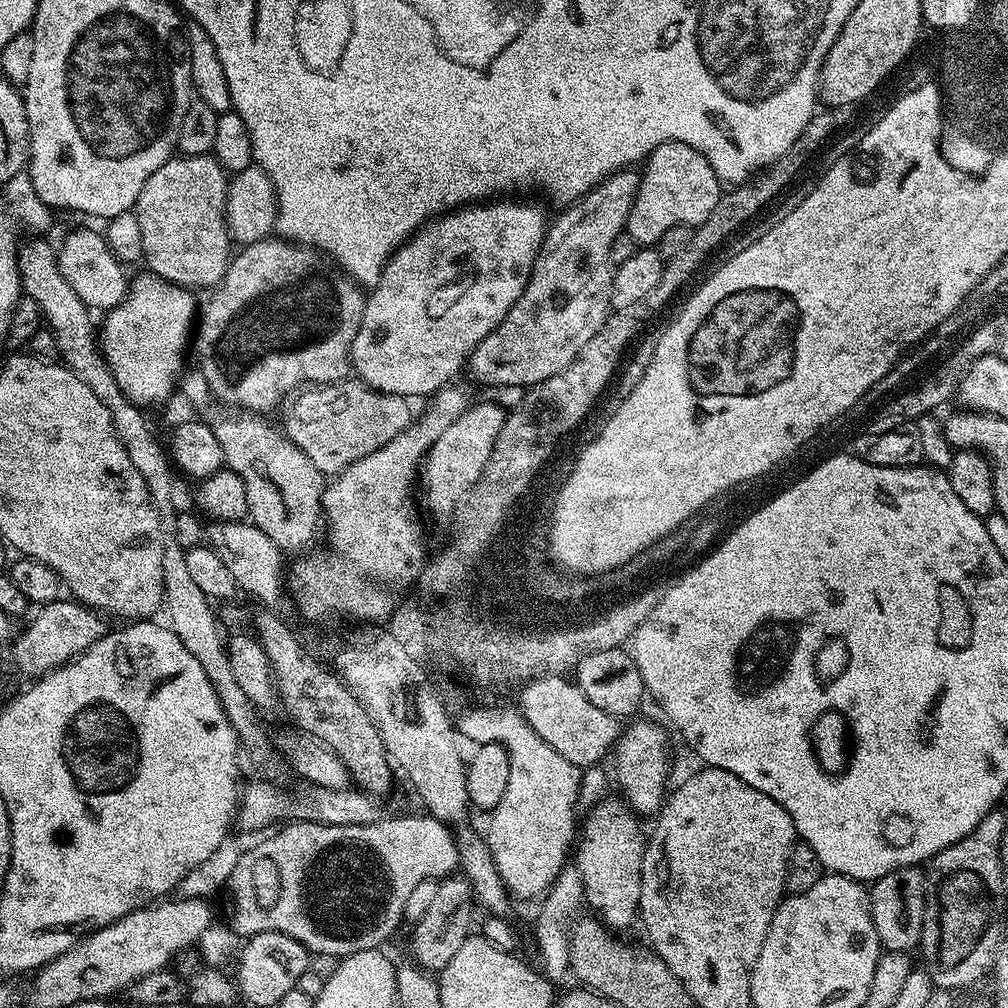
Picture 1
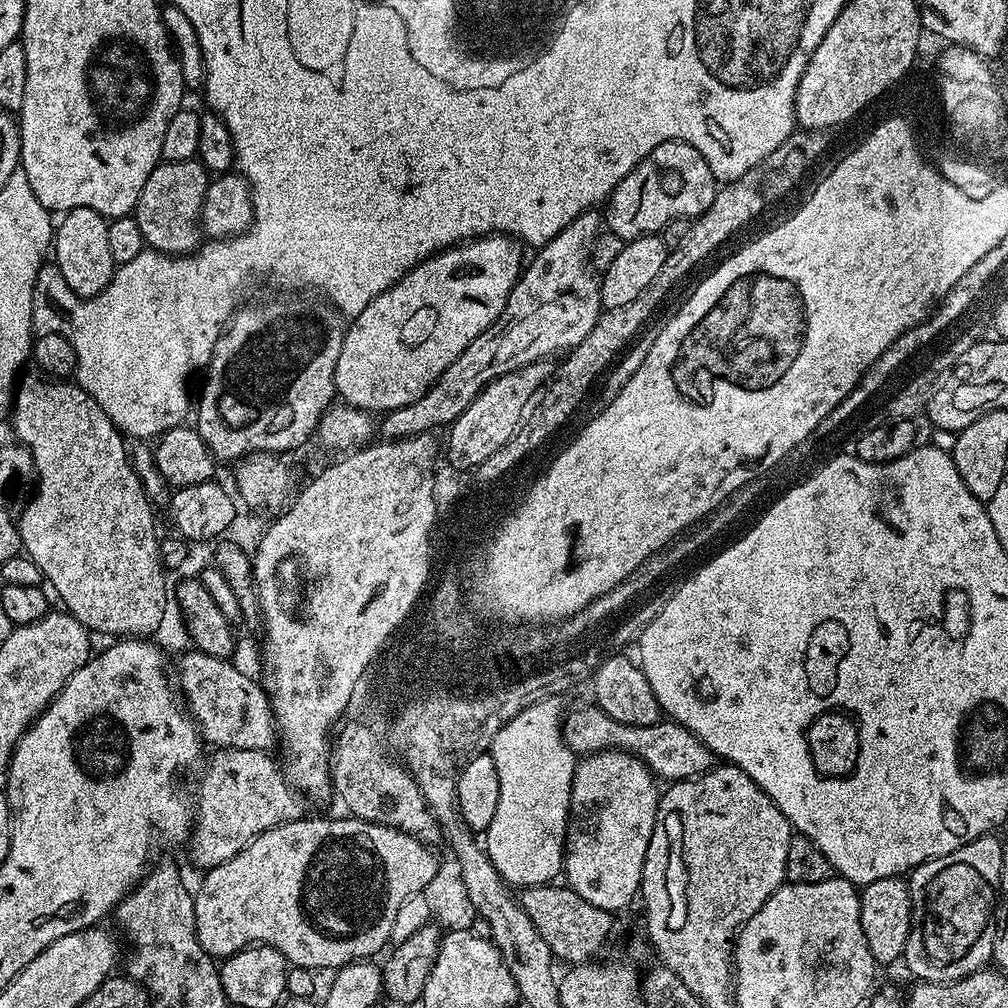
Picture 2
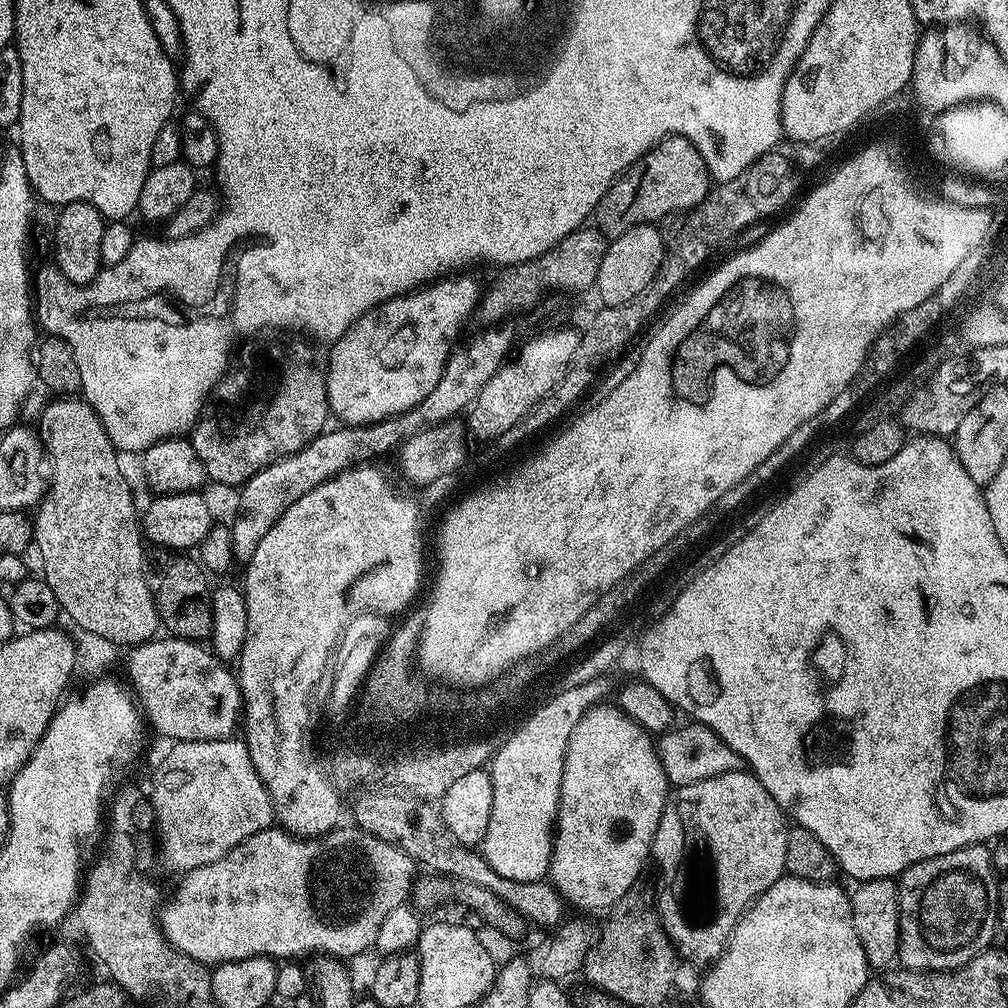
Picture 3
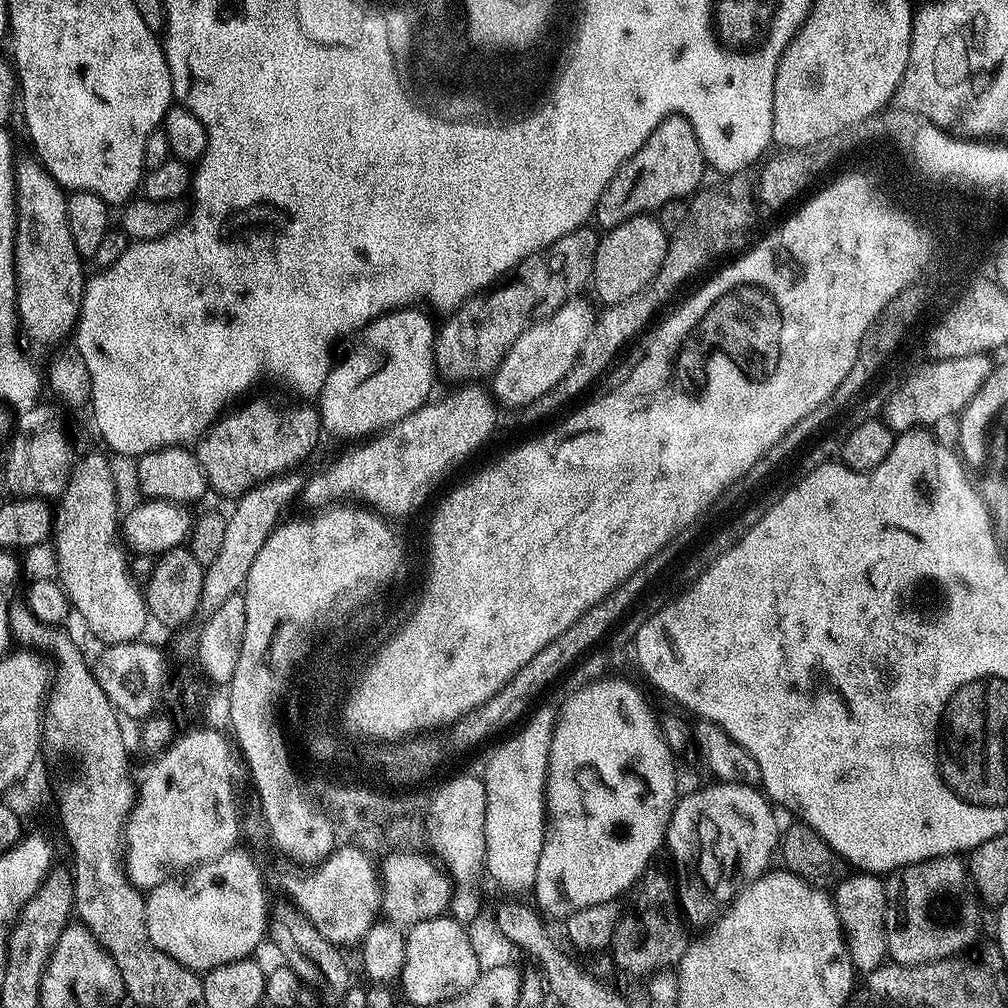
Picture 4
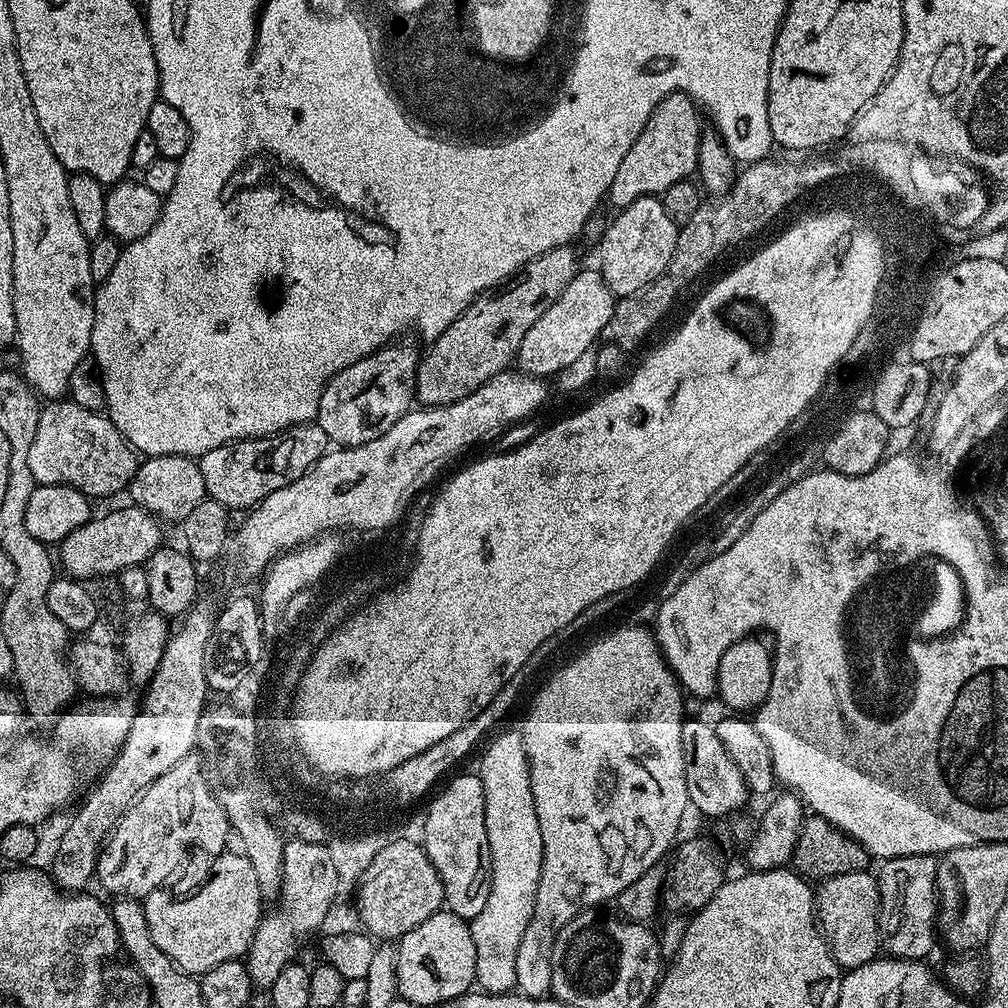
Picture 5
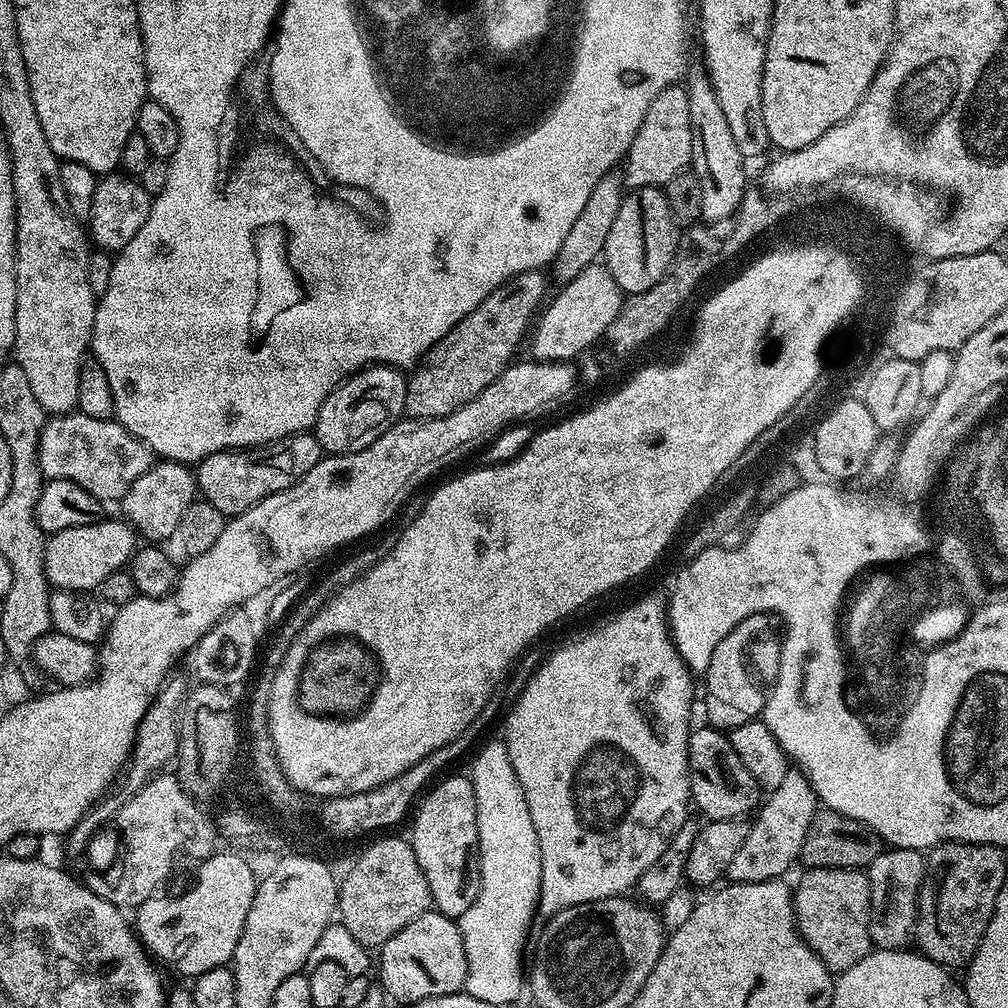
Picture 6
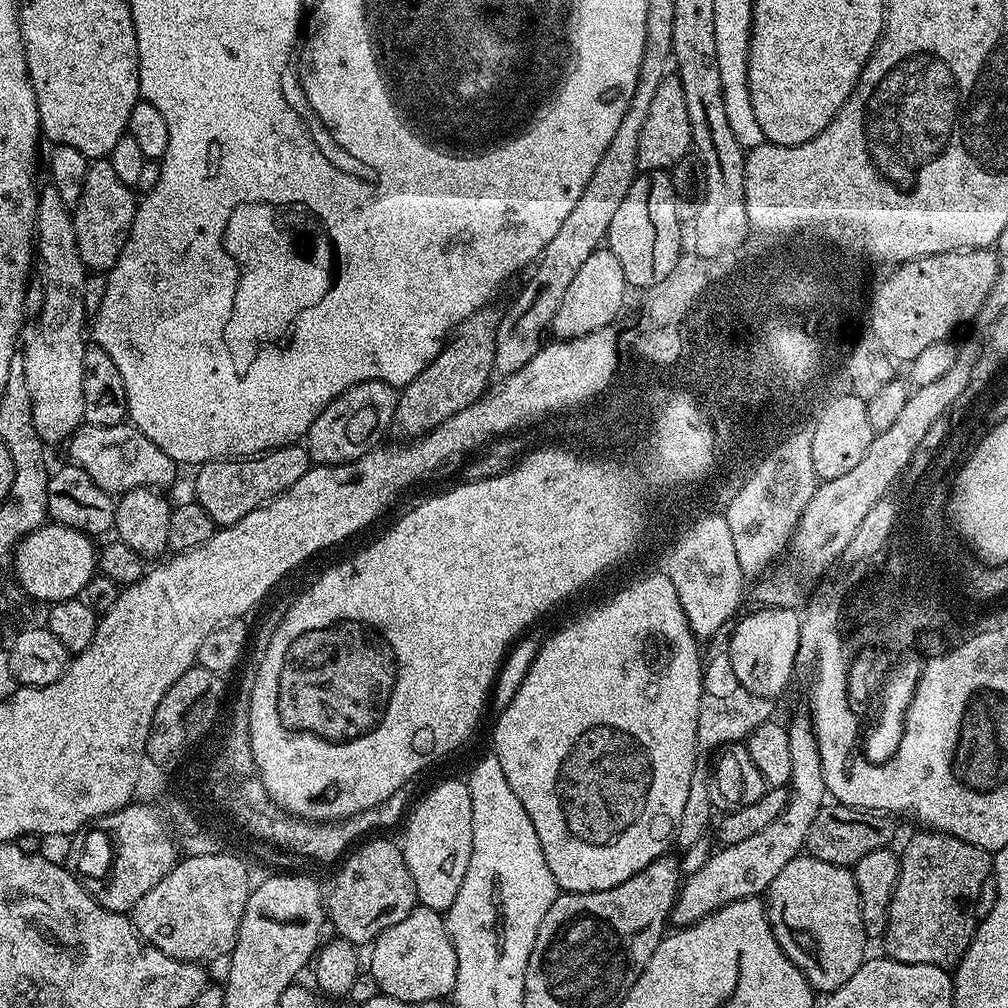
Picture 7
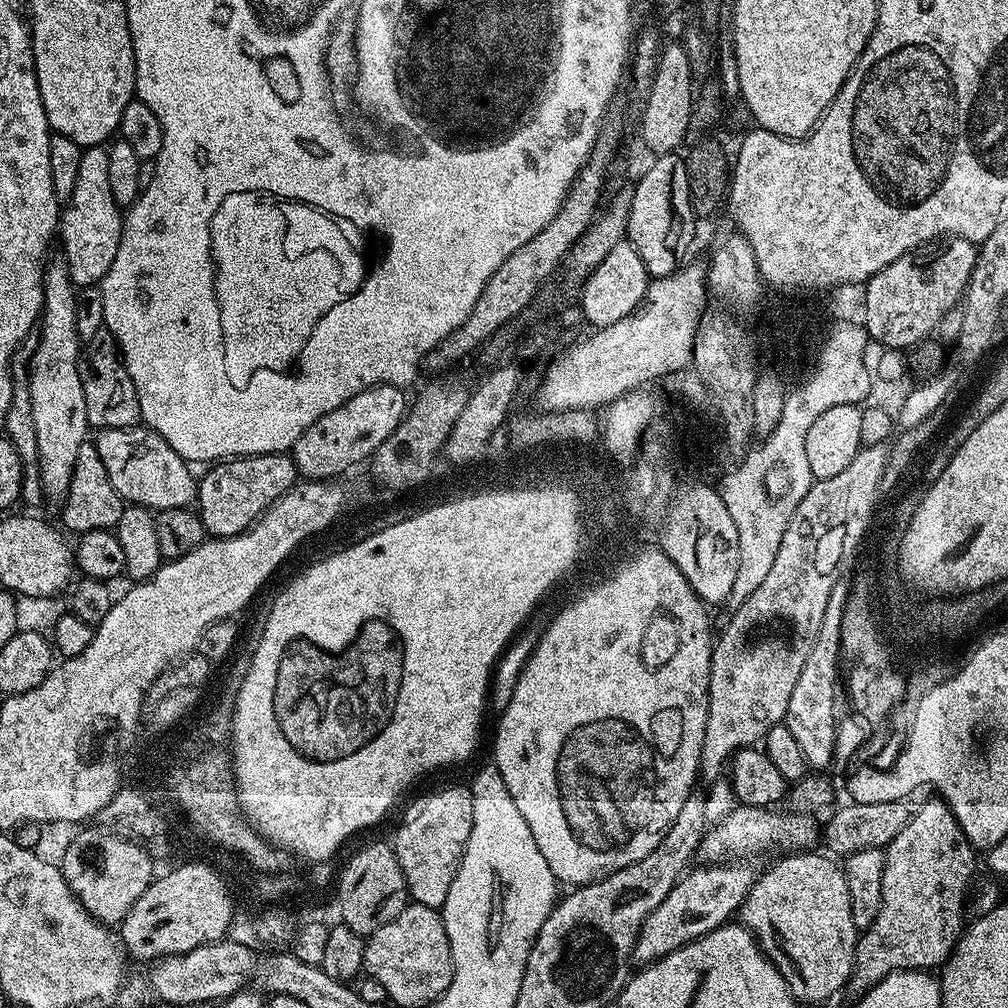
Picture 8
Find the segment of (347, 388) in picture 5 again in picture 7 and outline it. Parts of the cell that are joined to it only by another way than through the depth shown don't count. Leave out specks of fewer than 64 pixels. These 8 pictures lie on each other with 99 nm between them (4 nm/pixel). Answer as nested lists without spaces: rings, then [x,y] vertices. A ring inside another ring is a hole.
[[[371,380],[355,384],[346,390],[310,426],[306,437],[308,459],[313,465],[321,464],[348,464],[372,451],[381,443],[380,440],[392,427],[395,404],[398,392],[386,382]]]

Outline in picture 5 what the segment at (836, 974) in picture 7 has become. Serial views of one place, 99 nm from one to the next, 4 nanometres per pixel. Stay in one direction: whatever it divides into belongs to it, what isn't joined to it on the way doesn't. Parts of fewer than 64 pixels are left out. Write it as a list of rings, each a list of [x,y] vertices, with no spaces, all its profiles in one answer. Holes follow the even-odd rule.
[[[871,871],[829,876],[815,889],[814,911],[819,927],[832,949],[832,956],[841,969],[866,966],[866,962],[881,955],[880,895],[876,877]]]

